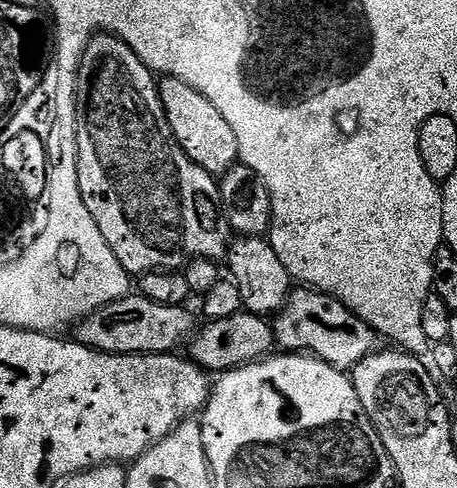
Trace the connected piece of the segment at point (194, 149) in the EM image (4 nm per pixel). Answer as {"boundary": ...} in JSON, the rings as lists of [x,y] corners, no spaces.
{"boundary":[[[168,76],[160,79],[159,89],[171,124],[171,132],[187,157],[195,160],[199,168],[214,176],[226,174],[232,166],[238,165],[241,157],[239,140],[235,140],[235,132],[231,129],[231,124],[223,120],[219,108],[215,108],[215,104],[211,104],[211,100],[203,96],[203,92],[195,92],[191,84],[183,84],[183,80]]]}

